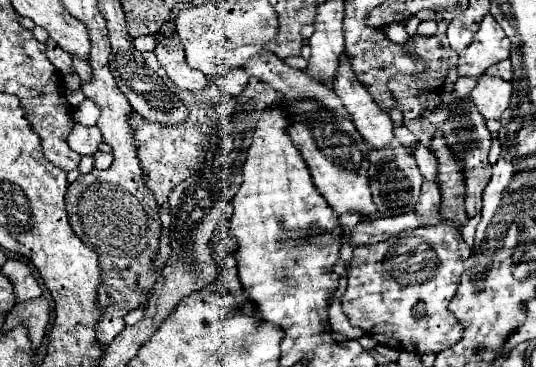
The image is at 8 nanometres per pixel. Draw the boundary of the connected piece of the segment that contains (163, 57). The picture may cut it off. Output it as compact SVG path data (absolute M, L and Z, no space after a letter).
M158 33L156 39L158 39L158 43L154 49L154 55L156 55L160 67L168 73L168 77L174 81L174 85L178 89L198 91L198 89L208 87L206 75L188 67L186 57L184 57L184 47L182 47L178 35L164 37L162 33Z

